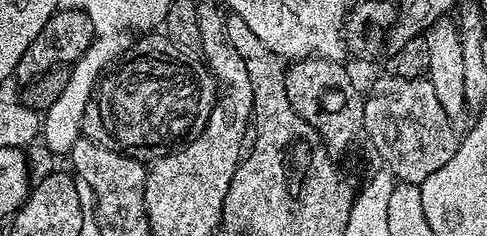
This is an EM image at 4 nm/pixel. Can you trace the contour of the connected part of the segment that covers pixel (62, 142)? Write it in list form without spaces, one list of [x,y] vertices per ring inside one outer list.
[[[123,31],[96,36],[91,46],[70,66],[71,74],[69,83],[65,83],[65,91],[61,91],[59,98],[45,110],[41,117],[41,141],[52,153],[70,154],[73,143],[77,143],[77,139],[83,136],[83,120],[91,98],[91,91],[104,70],[116,59],[126,54],[129,48],[127,37],[128,34]]]

